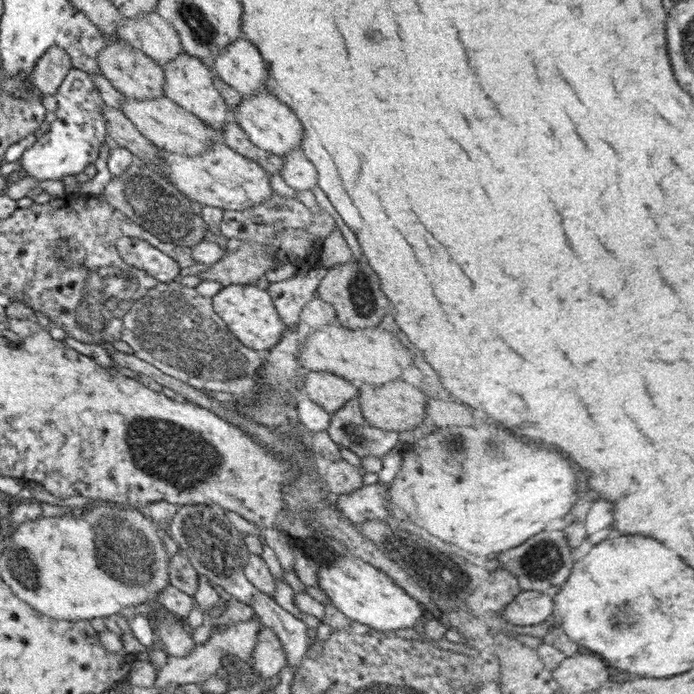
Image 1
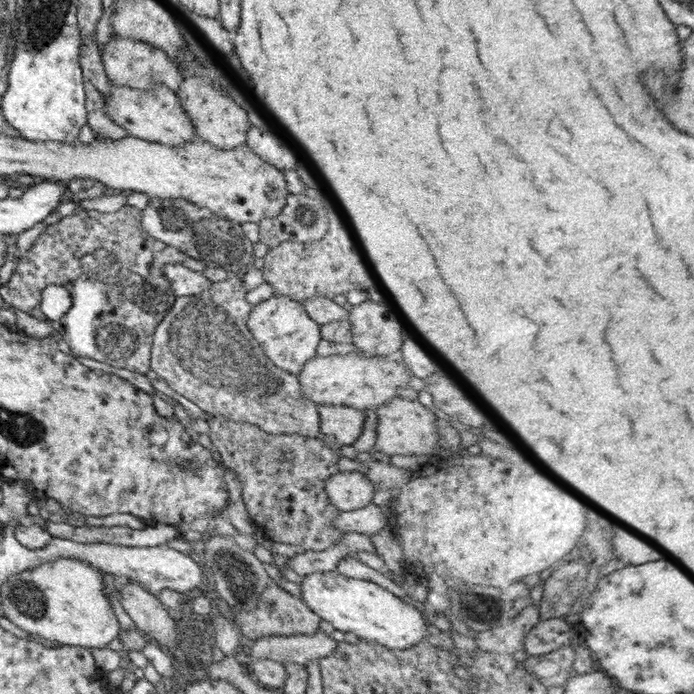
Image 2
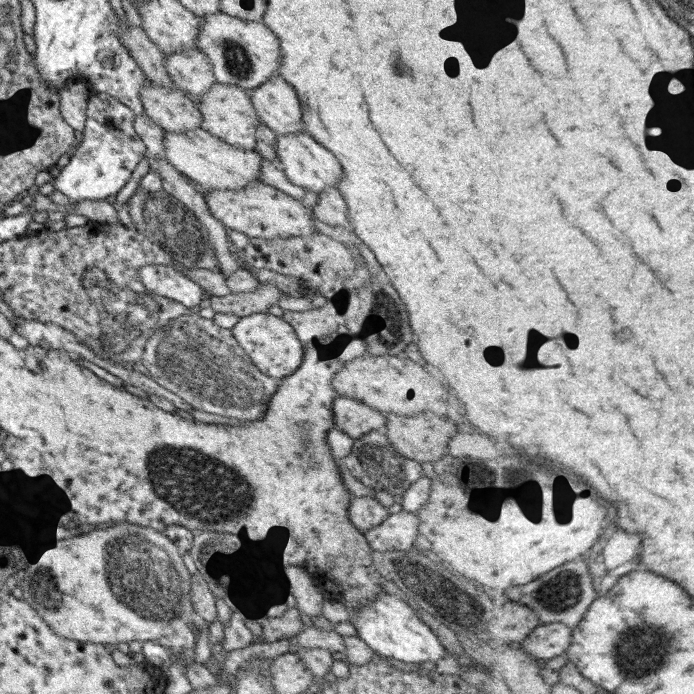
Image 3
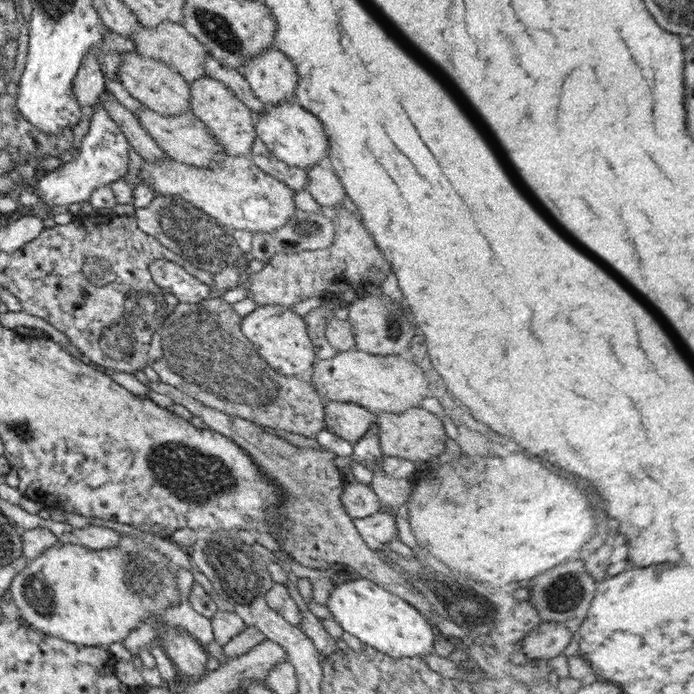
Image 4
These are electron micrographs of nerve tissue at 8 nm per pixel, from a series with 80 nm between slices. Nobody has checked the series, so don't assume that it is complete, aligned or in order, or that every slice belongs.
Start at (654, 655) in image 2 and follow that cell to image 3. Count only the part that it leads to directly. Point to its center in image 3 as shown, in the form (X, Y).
(654, 647)

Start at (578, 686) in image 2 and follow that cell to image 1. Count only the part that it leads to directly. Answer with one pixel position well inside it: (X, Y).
(578, 676)

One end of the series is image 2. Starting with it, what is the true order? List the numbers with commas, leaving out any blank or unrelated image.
2, 4, 1, 3

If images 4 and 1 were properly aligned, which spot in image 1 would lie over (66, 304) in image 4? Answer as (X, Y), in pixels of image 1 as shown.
(39, 283)

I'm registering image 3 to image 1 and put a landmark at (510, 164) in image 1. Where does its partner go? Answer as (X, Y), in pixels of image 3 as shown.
(535, 198)

